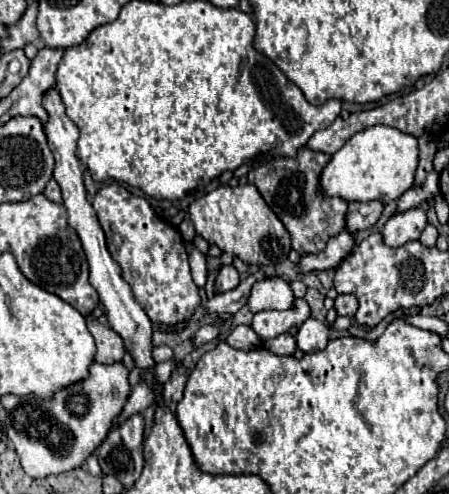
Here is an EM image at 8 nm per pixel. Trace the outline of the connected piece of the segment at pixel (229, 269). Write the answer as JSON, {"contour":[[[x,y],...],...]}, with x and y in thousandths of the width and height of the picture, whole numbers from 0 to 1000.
{"contour":[[[497,538],[479,563],[479,595],[519,587],[532,575],[532,551],[519,538]]]}

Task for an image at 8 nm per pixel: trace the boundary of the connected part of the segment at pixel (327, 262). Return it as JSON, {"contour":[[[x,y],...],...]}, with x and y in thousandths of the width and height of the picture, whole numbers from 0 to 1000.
{"contour":[[[759,470],[751,474],[742,486],[733,486],[728,502],[710,514],[679,514],[670,518],[666,543],[670,551],[693,551],[693,547],[733,547],[733,543],[751,543],[755,530],[768,522],[768,514],[786,502],[786,478],[777,478],[777,470]]]}

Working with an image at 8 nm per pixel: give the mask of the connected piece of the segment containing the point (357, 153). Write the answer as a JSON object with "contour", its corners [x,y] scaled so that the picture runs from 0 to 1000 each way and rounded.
{"contour":[[[826,255],[795,267],[786,279],[755,300],[728,336],[715,344],[710,377],[724,397],[755,397],[773,409],[871,409],[920,377],[924,344],[933,328],[929,279],[911,275],[884,259]]]}

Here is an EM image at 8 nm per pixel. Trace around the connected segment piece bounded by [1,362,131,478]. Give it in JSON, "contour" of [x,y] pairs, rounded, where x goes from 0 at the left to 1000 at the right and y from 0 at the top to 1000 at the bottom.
{"contour":[[[207,733],[194,769],[131,789],[118,810],[91,810],[82,802],[7,802],[2,818],[20,842],[16,887],[42,919],[56,955],[73,968],[91,968],[176,947],[229,895],[287,806],[292,785],[283,757],[269,733],[247,741]]]}

